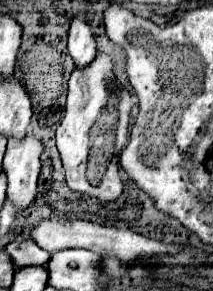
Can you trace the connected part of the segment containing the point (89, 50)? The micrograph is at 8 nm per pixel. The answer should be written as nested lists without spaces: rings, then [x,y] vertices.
[[[82,19],[72,21],[70,37],[68,37],[68,53],[78,69],[88,67],[96,57],[96,41],[94,41],[92,29]]]

